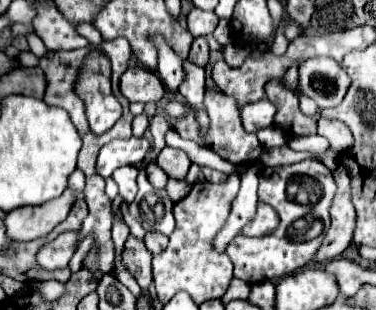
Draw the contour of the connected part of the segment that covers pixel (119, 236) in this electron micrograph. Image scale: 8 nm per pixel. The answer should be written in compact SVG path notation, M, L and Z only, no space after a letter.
M112 205L112 211L114 211L114 227L112 227L112 239L114 239L114 245L116 245L116 255L124 251L124 241L128 239L130 231L128 231L128 225L124 221L120 221L120 211L116 205Z

